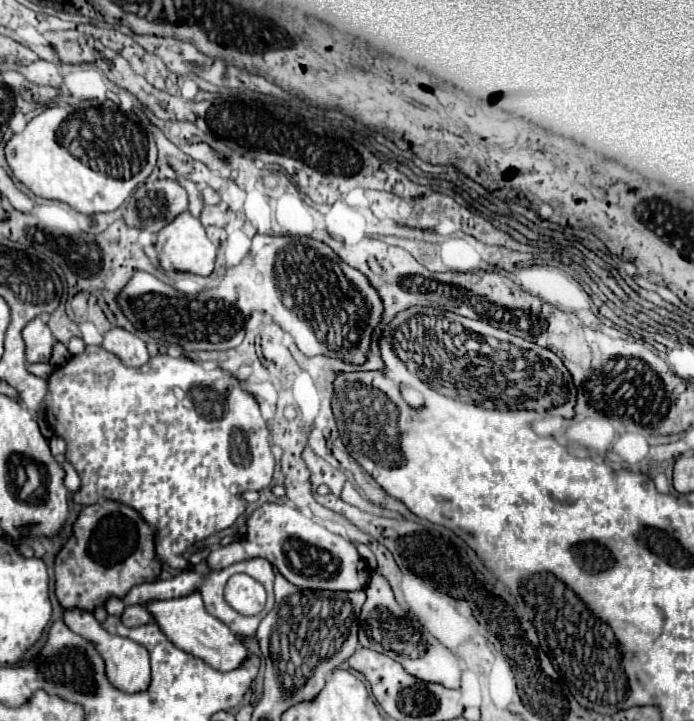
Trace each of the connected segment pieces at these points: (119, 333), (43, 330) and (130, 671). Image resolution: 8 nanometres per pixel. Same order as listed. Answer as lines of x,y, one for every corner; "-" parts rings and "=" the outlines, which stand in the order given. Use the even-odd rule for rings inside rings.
110,328
104,334
104,342
102,346
116,354
126,366
142,366
148,362
150,354
146,350
146,344
132,332
124,330
124,328
=
34,318
24,330
22,330
24,342
26,342
26,362
48,362
52,356
52,348
56,344
56,338
52,336
48,324
44,324
40,318
=
66,610
64,612
64,622
66,626
80,634
82,638
90,640
96,650
100,652
104,664
106,664
106,676
110,680
110,684
114,684
114,688
122,690
122,692
146,692
146,688
150,688
150,656
146,652
146,648
142,648
142,644
118,636
118,634
110,634
108,630
102,628
102,624
94,618
94,614
90,612
80,612
80,610

